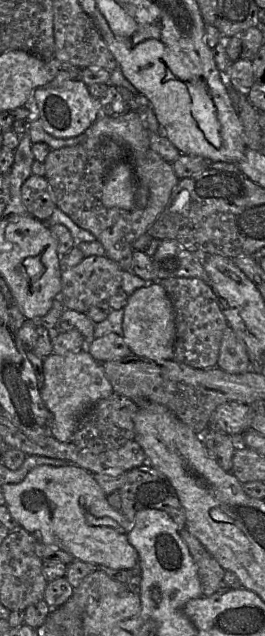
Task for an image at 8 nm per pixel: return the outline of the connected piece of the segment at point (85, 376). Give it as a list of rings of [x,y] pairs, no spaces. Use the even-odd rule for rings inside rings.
[[[87,350],[64,355],[51,354],[44,358],[42,400],[52,415],[51,435],[63,443],[72,443],[81,414],[97,401],[113,394],[113,387],[105,375],[102,363]]]

